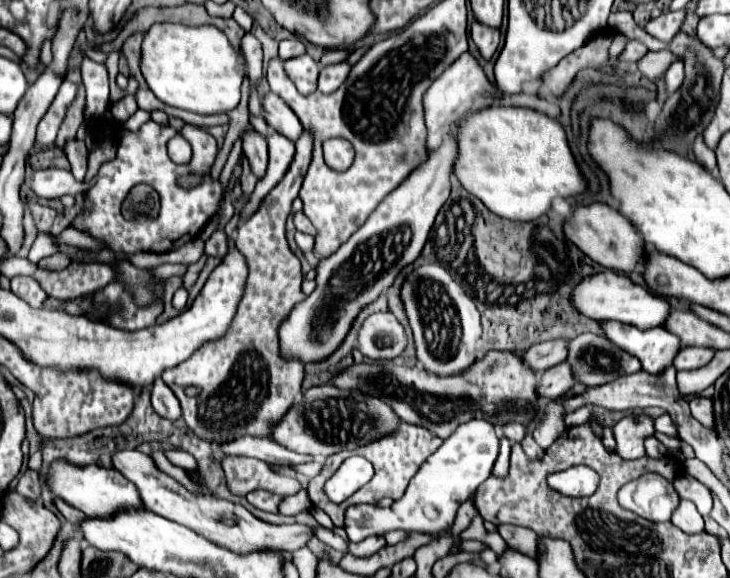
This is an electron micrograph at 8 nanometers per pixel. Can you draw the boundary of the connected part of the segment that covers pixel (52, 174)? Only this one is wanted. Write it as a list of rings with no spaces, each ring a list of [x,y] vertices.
[[[44,169],[34,171],[30,189],[38,197],[46,199],[60,199],[62,195],[78,195],[84,191],[84,183],[76,181],[70,171],[64,169]]]

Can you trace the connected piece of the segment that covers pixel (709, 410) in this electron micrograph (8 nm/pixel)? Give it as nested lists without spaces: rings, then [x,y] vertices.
[[[695,397],[689,401],[691,415],[700,421],[704,427],[714,431],[714,407],[712,407],[712,399],[708,397]]]

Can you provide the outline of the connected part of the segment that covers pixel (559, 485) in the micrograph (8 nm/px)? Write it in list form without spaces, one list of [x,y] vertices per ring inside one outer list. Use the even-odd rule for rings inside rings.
[[[584,465],[572,467],[568,471],[558,471],[548,475],[548,485],[568,497],[586,497],[592,495],[598,487],[598,475]]]

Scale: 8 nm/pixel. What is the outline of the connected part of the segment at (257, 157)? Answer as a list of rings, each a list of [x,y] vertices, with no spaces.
[[[246,129],[242,133],[242,151],[244,151],[244,157],[248,159],[254,175],[258,179],[262,179],[266,173],[266,165],[268,165],[266,139],[260,133],[256,133],[254,129]]]

